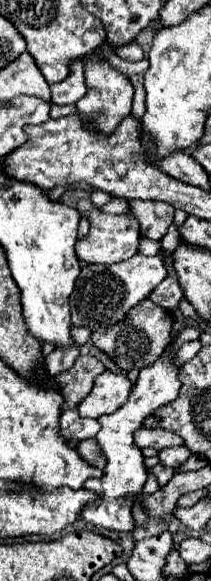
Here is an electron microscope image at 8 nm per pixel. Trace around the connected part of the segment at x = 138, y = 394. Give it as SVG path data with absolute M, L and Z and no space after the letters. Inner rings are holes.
M179 308L173 310L173 334L171 334L171 342L167 344L167 348L163 350L163 354L149 366L145 366L139 372L139 378L133 386L133 394L129 396L129 400L113 414L105 414L99 418L101 430L97 434L97 440L107 456L107 466L105 466L105 474L101 478L89 478L85 482L83 488L93 490L99 498L99 502L91 502L81 510L81 518L87 520L89 524L97 526L97 528L107 528L107 530L115 530L115 532L131 532L135 528L133 516L131 516L131 506L135 496L141 492L147 474L145 474L145 464L143 464L143 454L141 448L135 446L133 442L133 432L139 430L143 426L143 420L153 414L157 408L173 402L179 396L179 388L181 382L177 378L179 368L175 366L175 358L177 354L173 352L173 342L179 336L179 332L185 328L185 316L181 314Z

